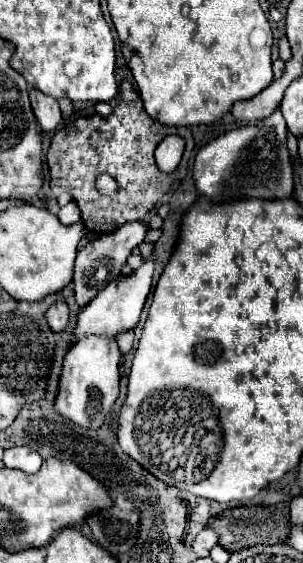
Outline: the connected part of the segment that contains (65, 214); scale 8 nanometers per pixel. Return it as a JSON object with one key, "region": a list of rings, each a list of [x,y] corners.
{"region":[[[70,201],[66,207],[62,207],[60,209],[60,213],[58,213],[58,219],[66,225],[70,225],[70,223],[78,223],[80,221],[80,209],[78,209],[78,205],[74,203],[74,201]]]}

